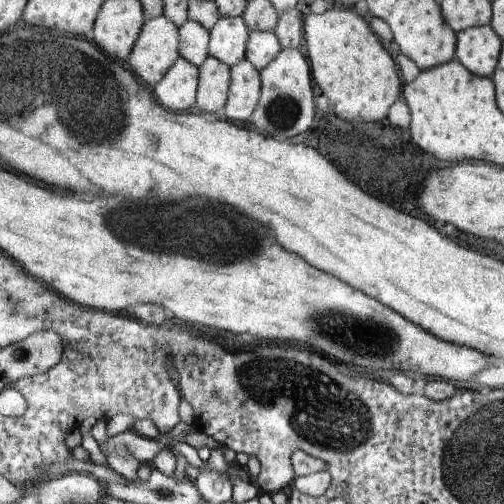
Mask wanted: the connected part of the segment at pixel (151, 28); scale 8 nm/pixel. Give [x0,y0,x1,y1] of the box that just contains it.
[126,14,180,88]

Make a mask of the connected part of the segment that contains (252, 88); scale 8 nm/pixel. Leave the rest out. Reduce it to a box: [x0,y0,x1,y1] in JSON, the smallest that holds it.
[224,59,261,122]

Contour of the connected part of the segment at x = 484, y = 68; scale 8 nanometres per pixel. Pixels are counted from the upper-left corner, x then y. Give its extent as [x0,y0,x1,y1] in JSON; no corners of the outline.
[456,25,503,77]

